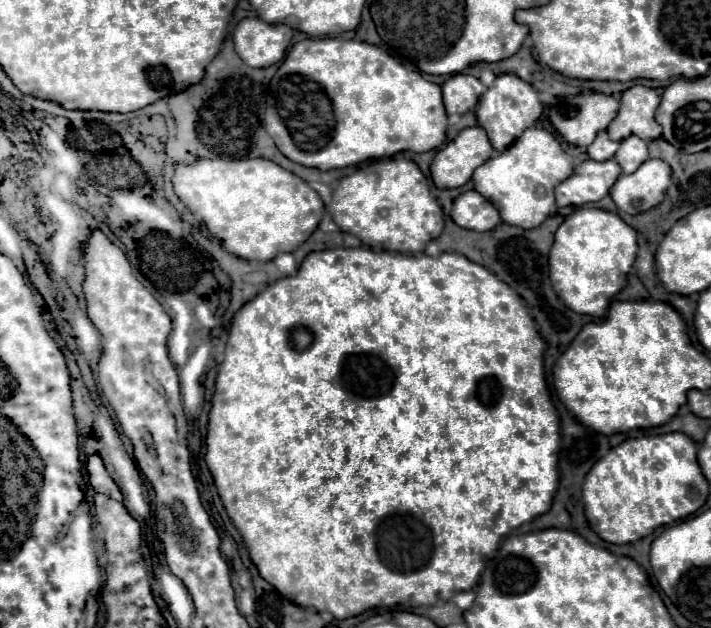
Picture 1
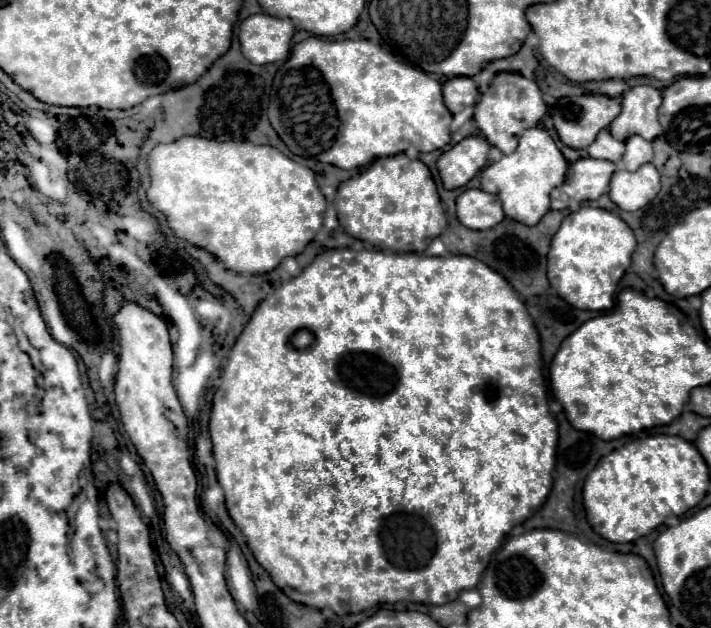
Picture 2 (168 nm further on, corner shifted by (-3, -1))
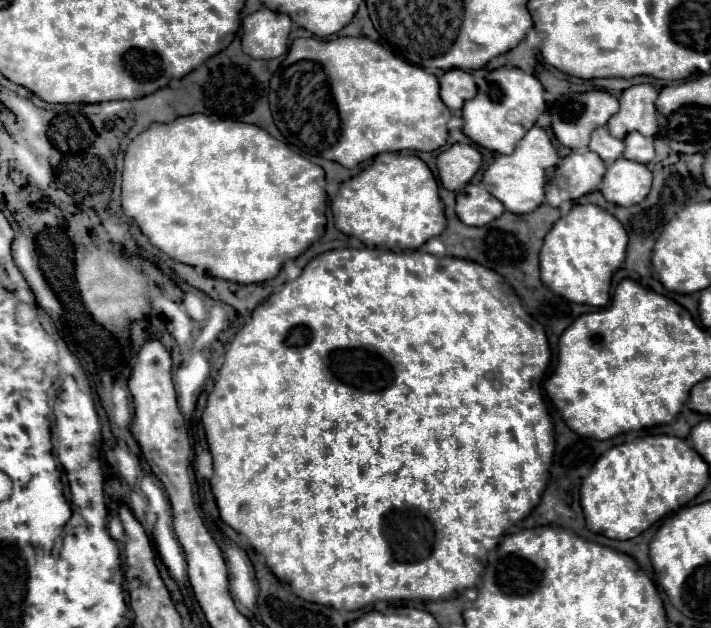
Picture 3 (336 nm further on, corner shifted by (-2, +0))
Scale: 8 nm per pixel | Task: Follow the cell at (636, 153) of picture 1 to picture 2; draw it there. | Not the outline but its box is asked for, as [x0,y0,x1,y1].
[622,135,652,171]

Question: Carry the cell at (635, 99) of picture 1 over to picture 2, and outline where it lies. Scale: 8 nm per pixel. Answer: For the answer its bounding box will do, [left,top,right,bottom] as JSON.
[610,85,662,141]

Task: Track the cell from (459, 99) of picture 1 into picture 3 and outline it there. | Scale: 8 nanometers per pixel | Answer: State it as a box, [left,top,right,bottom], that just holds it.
[439,68,477,110]

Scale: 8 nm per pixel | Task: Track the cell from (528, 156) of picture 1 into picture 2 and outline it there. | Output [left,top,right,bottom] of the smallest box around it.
[480,127,568,225]

